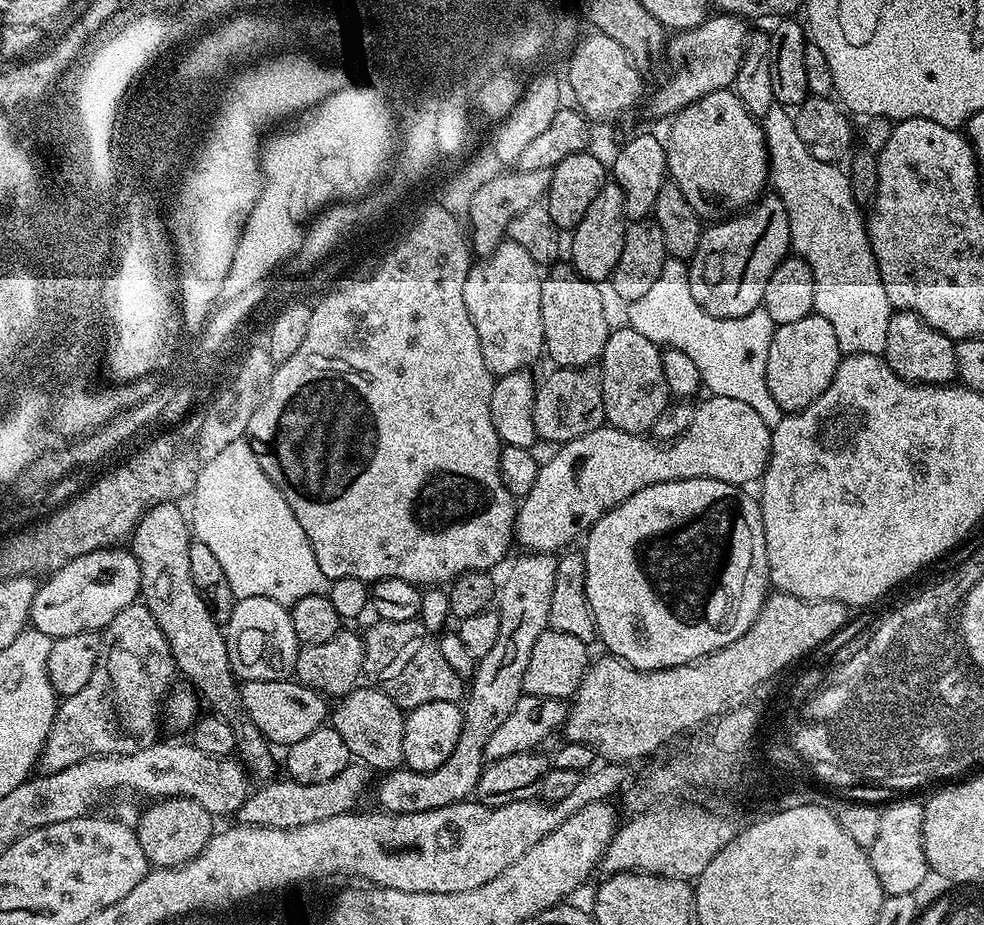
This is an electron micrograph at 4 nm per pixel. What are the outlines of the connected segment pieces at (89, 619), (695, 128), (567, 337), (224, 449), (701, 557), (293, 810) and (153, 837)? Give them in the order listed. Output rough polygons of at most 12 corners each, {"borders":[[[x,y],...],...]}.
{"borders":[[[113,546],[51,573],[31,627],[98,632],[135,603],[140,567]],[[714,90],[671,117],[667,175],[701,218],[760,199],[761,121]],[[567,263],[540,281],[544,352],[555,367],[599,361],[604,296]],[[247,439],[215,449],[190,532],[236,599],[327,593]],[[638,490],[586,533],[599,643],[662,670],[770,595],[760,502]],[[349,762],[326,782],[260,786],[242,824],[297,828],[351,812],[369,769]],[[194,798],[157,799],[134,824],[152,868],[177,868],[210,842]]]}

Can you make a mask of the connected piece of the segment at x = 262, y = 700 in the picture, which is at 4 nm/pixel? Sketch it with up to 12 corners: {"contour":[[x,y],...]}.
{"contour":[[295,678],[245,680],[240,704],[273,746],[325,727],[330,700]]}

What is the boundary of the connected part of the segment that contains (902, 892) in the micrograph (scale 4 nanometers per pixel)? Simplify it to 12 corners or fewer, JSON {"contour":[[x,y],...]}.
{"contour":[[924,804],[881,811],[868,860],[890,896],[930,876]]}

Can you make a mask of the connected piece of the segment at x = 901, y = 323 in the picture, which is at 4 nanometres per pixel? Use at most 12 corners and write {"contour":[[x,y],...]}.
{"contour":[[893,311],[884,360],[908,384],[957,379],[956,344]]}

